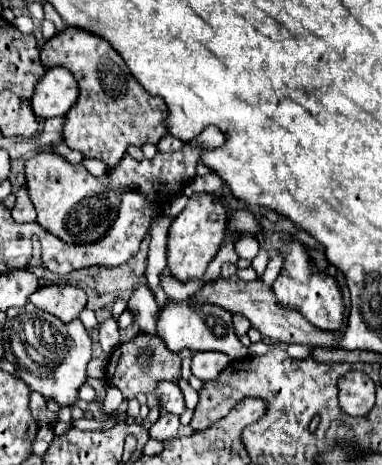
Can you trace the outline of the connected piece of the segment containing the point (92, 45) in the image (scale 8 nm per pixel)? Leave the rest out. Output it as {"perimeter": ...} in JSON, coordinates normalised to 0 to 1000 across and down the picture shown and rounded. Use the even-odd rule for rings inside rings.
{"perimeter":[[[178,54],[110,97],[105,123],[126,148],[152,140],[178,144],[209,183],[209,209],[194,234],[173,243],[168,308],[183,320],[209,325],[225,342],[262,342],[283,359],[298,359],[340,308],[361,316],[372,308],[414,308],[424,290],[440,286],[435,222],[372,191],[340,161],[325,127],[277,92],[277,84]]]}

